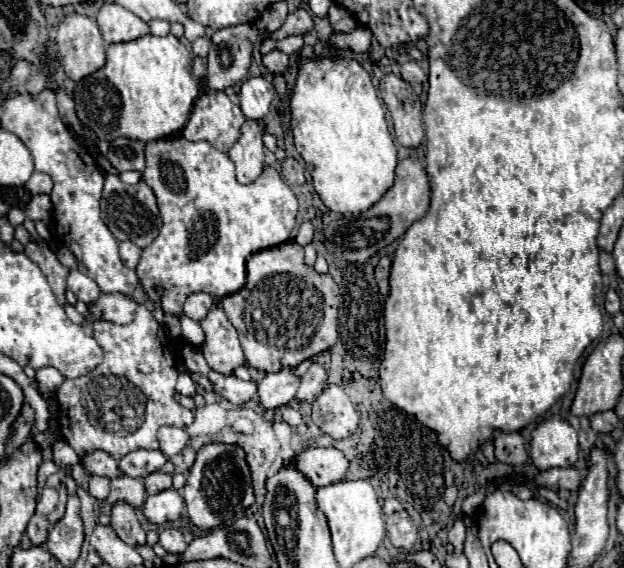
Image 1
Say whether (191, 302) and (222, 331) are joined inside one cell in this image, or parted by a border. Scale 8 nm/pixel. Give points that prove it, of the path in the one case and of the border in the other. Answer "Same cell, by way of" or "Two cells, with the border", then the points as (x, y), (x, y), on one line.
Two cells, with the border (200, 322), (208, 315), (208, 312), (217, 303)

